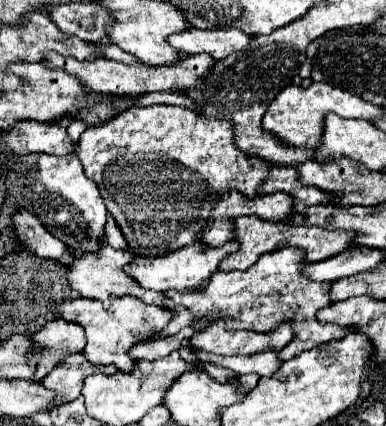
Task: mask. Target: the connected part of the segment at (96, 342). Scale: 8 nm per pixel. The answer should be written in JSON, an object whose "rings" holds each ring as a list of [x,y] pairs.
{"rings":[[[134,296],[112,298],[112,306],[108,308],[102,308],[102,302],[96,302],[90,298],[70,298],[70,300],[64,300],[62,304],[52,306],[50,312],[54,312],[62,320],[76,322],[84,328],[86,346],[82,352],[92,364],[114,364],[116,368],[124,372],[130,372],[136,366],[132,358],[128,356],[128,350],[134,344],[142,342],[142,336],[152,336],[152,332],[160,332],[174,316],[170,310],[144,304],[142,300]]]}

